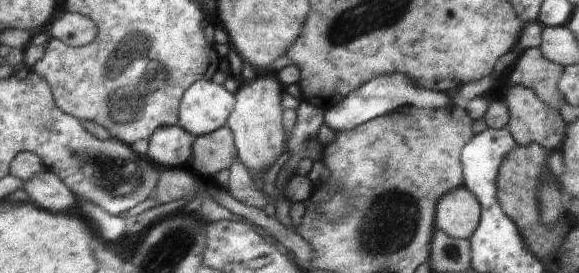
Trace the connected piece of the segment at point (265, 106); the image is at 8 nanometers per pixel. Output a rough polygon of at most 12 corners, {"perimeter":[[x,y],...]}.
{"perimeter":[[241,82],[228,119],[239,160],[262,176],[286,146],[280,84]]}

